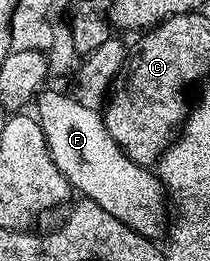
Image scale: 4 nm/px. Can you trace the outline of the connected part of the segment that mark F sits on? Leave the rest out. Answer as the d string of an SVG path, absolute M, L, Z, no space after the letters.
M50 89L38 94L37 120L57 169L65 175L72 190L86 200L105 207L113 219L121 219L125 227L137 231L143 237L162 238L169 221L169 198L158 172L146 165L133 163L133 159L129 159L129 155L117 147L99 109L85 107L66 92L63 94Z

